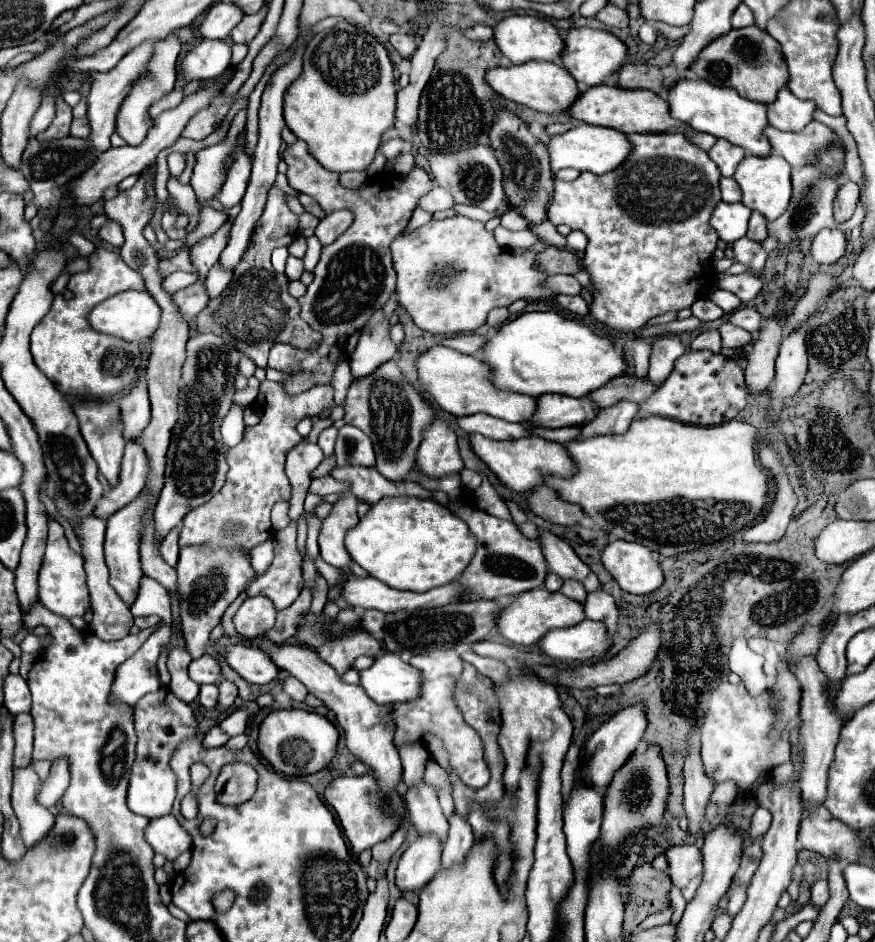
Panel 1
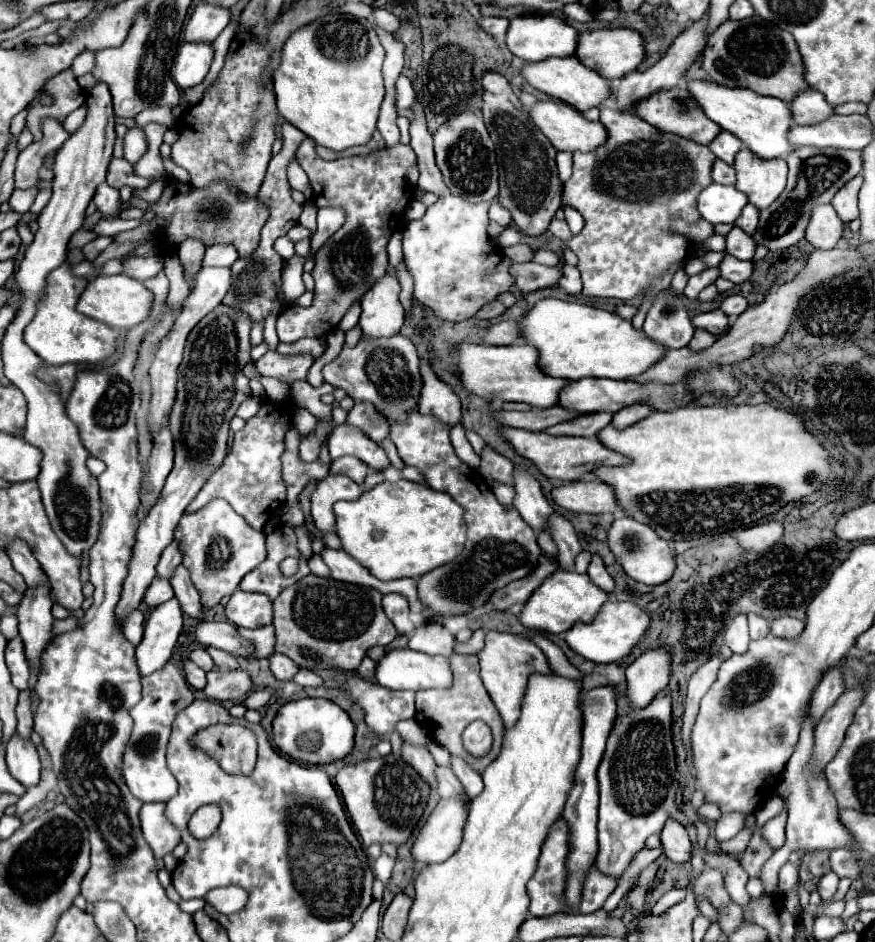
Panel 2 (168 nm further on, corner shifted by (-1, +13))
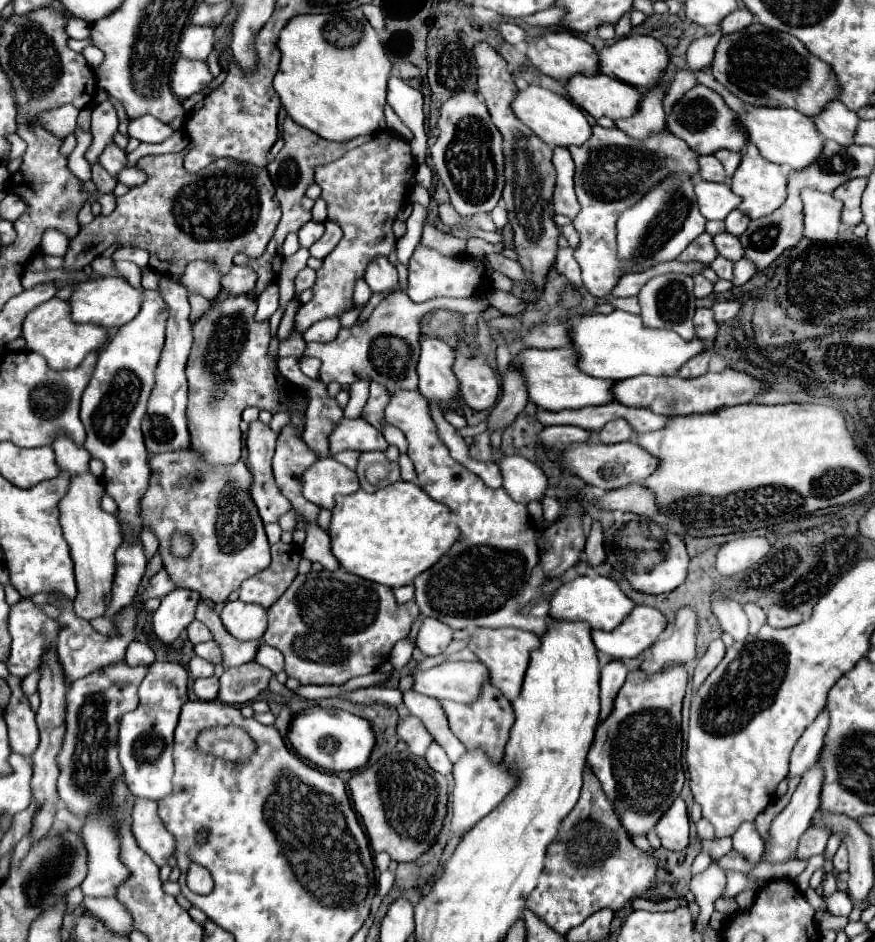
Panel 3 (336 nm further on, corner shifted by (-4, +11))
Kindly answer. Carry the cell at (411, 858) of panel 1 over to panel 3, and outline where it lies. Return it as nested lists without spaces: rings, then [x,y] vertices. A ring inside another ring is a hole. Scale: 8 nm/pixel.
[[[467,751],[463,755],[463,761],[457,761],[453,767],[453,777],[455,777],[455,789],[453,789],[453,815],[451,815],[451,831],[449,839],[467,833],[483,815],[487,815],[503,797],[509,793],[509,789],[515,787],[515,775],[507,771],[501,763],[491,765],[483,753],[471,753]]]

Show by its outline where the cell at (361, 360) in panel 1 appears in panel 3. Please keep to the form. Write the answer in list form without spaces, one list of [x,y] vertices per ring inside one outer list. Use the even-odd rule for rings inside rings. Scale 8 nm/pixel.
[[[377,257],[367,267],[365,283],[371,287],[373,293],[389,295],[397,287],[397,269],[387,261],[387,257]]]

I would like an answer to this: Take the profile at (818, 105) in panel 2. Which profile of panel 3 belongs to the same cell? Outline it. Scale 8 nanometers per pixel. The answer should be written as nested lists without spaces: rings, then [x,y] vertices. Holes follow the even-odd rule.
[[[833,99],[829,101],[823,111],[819,115],[813,117],[813,123],[819,131],[819,135],[823,139],[833,139],[841,145],[845,143],[853,143],[851,141],[851,133],[855,131],[855,125],[857,125],[857,115],[855,111],[849,111],[839,99]]]

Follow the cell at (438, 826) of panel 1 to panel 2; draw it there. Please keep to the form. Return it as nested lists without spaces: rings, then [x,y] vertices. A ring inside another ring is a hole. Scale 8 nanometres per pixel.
[[[408,741],[402,743],[402,759],[406,763],[410,763],[428,783],[432,789],[438,787],[436,783],[436,777],[434,777],[434,769],[436,769],[436,763],[434,763],[434,757],[430,755],[430,751],[426,747],[418,747],[418,745],[410,745]]]

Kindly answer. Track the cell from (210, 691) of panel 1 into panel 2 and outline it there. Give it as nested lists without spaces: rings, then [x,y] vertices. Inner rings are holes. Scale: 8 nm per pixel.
[[[214,669],[208,673],[208,685],[204,693],[208,699],[214,699],[214,701],[226,701],[226,699],[240,701],[250,693],[250,689],[252,689],[252,681],[248,671]]]

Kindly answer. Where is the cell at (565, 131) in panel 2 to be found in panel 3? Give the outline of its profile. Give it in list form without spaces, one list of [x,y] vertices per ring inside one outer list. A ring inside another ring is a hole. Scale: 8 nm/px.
[[[529,85],[525,91],[517,93],[517,97],[513,101],[513,111],[529,129],[533,129],[551,147],[583,145],[591,137],[591,125],[589,125],[587,117],[583,115],[583,111],[569,99],[565,99],[553,91],[547,91],[539,85]]]

